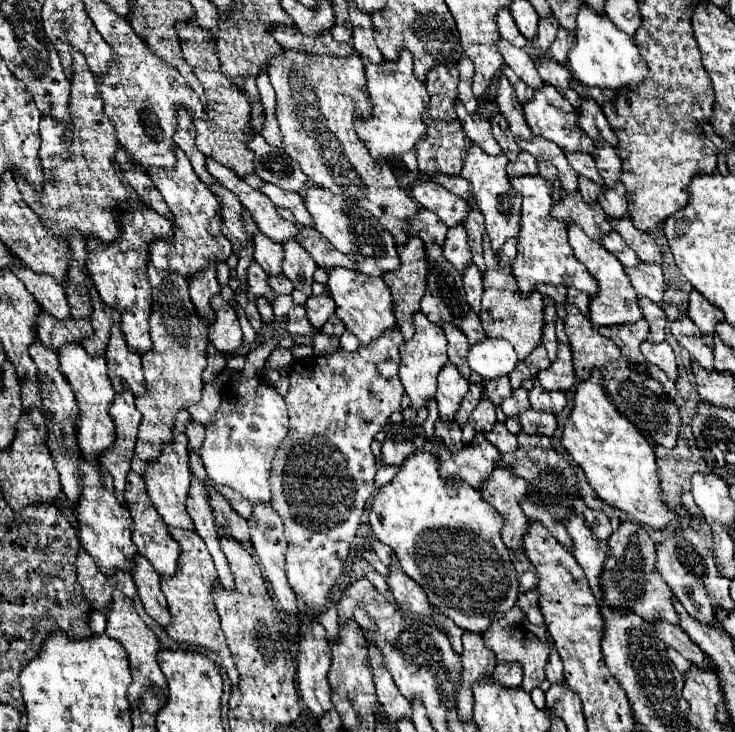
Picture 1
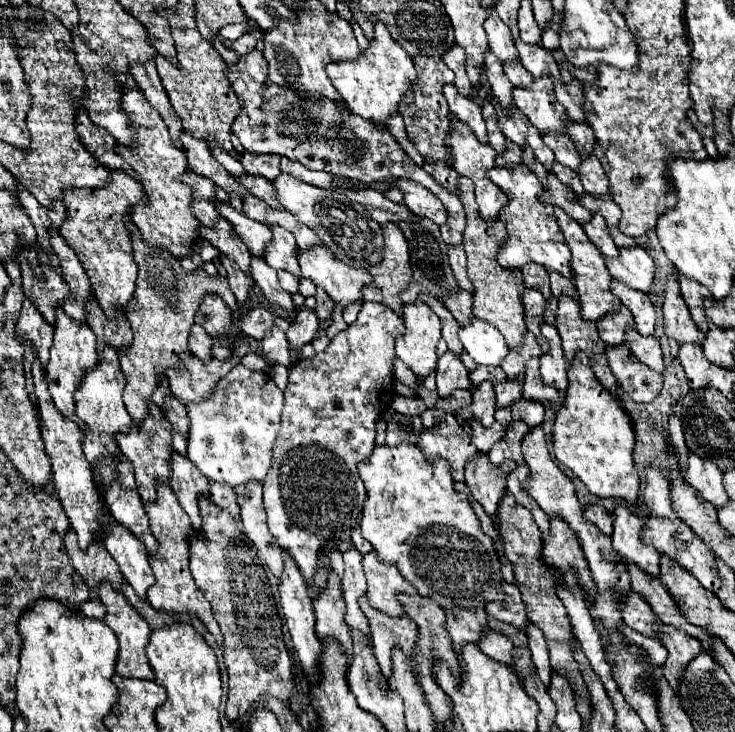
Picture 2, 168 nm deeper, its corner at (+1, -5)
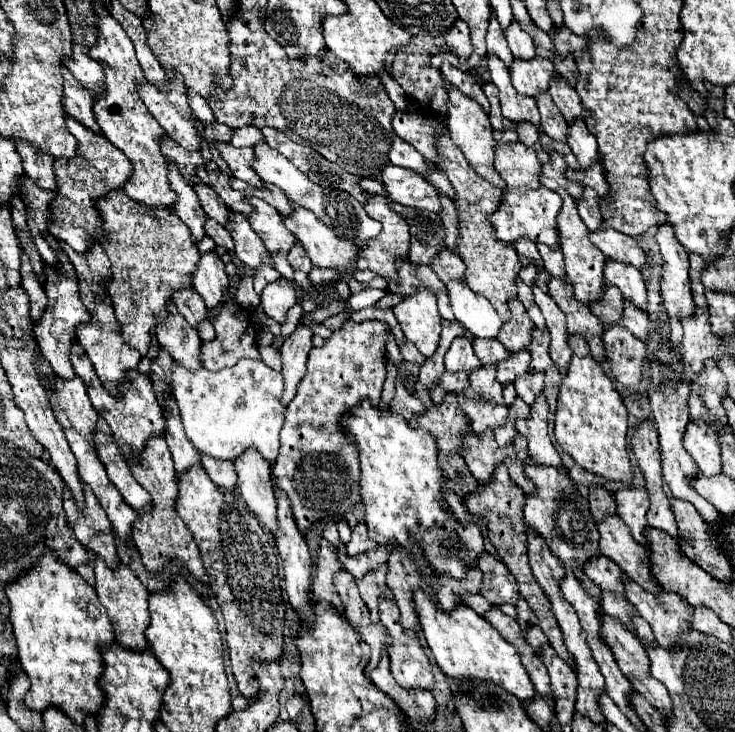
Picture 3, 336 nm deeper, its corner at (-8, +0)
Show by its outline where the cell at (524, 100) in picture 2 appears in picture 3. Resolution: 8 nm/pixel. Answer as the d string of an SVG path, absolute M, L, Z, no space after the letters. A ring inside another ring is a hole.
M534 55L530 61L524 59L514 59L512 65L508 67L510 79L514 87L520 93L526 95L536 95L546 91L546 85L550 85L550 77L556 75L554 65L550 59L544 59L540 55Z

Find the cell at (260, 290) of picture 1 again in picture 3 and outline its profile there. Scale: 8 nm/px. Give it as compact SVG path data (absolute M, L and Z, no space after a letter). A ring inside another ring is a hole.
M198 175L192 177L192 185L194 185L194 191L196 191L198 199L200 199L200 205L202 205L204 213L206 213L210 219L218 221L220 225L226 225L226 221L228 221L228 217L230 217L230 209L224 205L224 201L218 199L216 191L214 191L212 187L208 187Z

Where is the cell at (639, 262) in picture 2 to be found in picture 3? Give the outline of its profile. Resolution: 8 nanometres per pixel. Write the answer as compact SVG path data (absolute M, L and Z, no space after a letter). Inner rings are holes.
M602 223L596 231L592 231L590 241L604 253L604 257L630 263L638 269L646 267L646 253L640 249L636 239L612 229L608 223Z

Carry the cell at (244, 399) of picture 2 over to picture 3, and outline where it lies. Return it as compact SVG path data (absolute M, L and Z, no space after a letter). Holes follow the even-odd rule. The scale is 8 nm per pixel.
M240 359L234 367L216 373L204 367L192 371L174 361L170 373L172 395L178 403L186 435L200 453L232 461L248 447L254 447L270 463L276 461L280 449L278 435L286 413L286 407L280 403L284 389L282 373L266 367L258 359Z

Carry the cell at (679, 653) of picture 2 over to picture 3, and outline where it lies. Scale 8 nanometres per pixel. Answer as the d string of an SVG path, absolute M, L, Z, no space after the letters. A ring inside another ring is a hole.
M624 575L622 581L628 601L638 609L640 617L648 621L660 645L672 647L678 641L682 629L690 629L692 607L678 593L668 593L662 589L660 595L654 597L650 591L634 583L628 575Z

